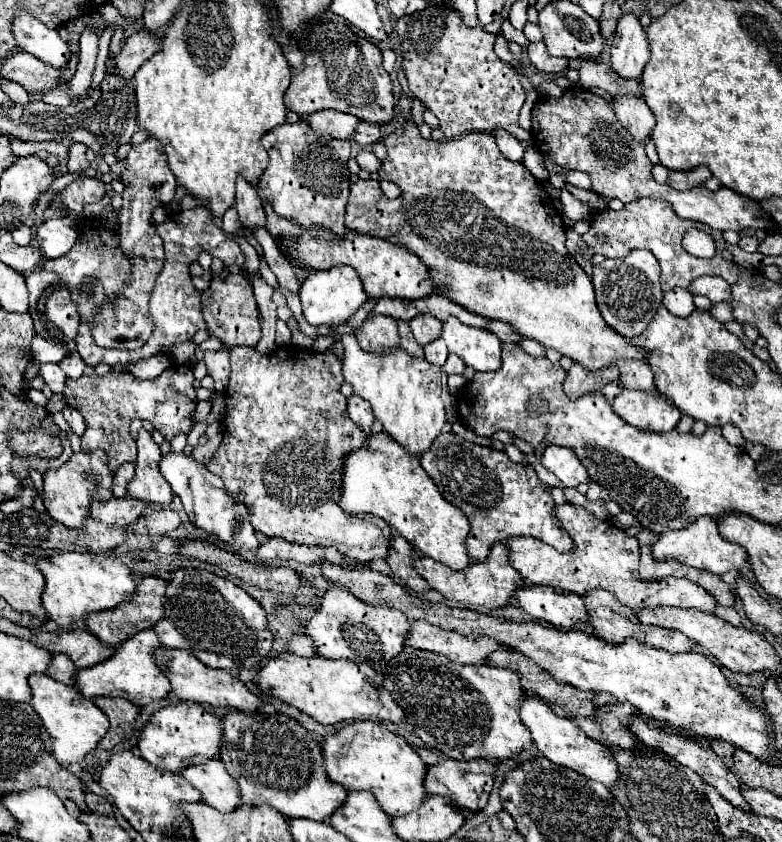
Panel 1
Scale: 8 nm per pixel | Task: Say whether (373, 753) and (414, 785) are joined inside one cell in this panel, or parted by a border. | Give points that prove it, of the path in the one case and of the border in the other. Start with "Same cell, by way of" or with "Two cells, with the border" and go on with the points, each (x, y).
Same cell, by way of (382, 767)

